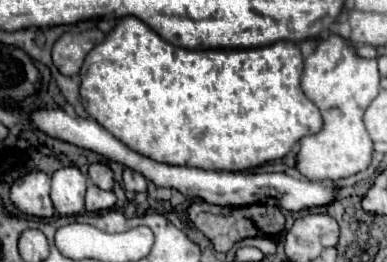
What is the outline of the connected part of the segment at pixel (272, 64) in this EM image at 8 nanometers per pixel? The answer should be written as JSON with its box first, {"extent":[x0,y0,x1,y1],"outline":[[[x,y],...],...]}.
{"extent":[80,16,322,172],"outline":[[[126,16],[122,18],[114,30],[110,30],[98,46],[94,46],[80,70],[80,98],[82,106],[86,108],[88,116],[98,120],[110,134],[114,134],[120,142],[124,142],[128,148],[134,152],[148,156],[156,162],[162,164],[176,164],[176,166],[194,166],[194,168],[204,168],[204,170],[226,170],[226,172],[238,172],[238,170],[248,170],[256,168],[268,160],[278,160],[284,158],[292,146],[306,134],[318,132],[322,128],[322,116],[318,108],[304,96],[300,90],[300,76],[304,70],[304,58],[300,54],[300,48],[288,40],[280,40],[268,46],[260,48],[246,48],[246,50],[186,50],[186,48],[176,48],[170,42],[162,40],[152,28],[148,28],[142,20],[136,16]]]}

